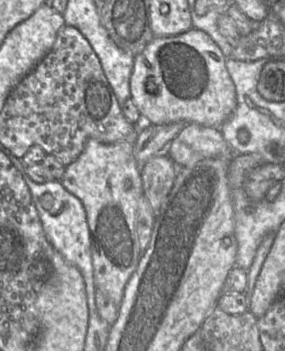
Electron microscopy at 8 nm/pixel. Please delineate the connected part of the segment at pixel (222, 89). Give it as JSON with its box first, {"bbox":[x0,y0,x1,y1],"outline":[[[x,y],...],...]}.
{"bbox":[130,27,237,128],"outline":[[[194,27],[177,36],[155,37],[134,57],[130,77],[130,100],[139,110],[141,118],[149,124],[164,125],[182,121],[187,124],[219,128],[237,106],[236,89],[226,69],[226,60],[211,37]]]}

